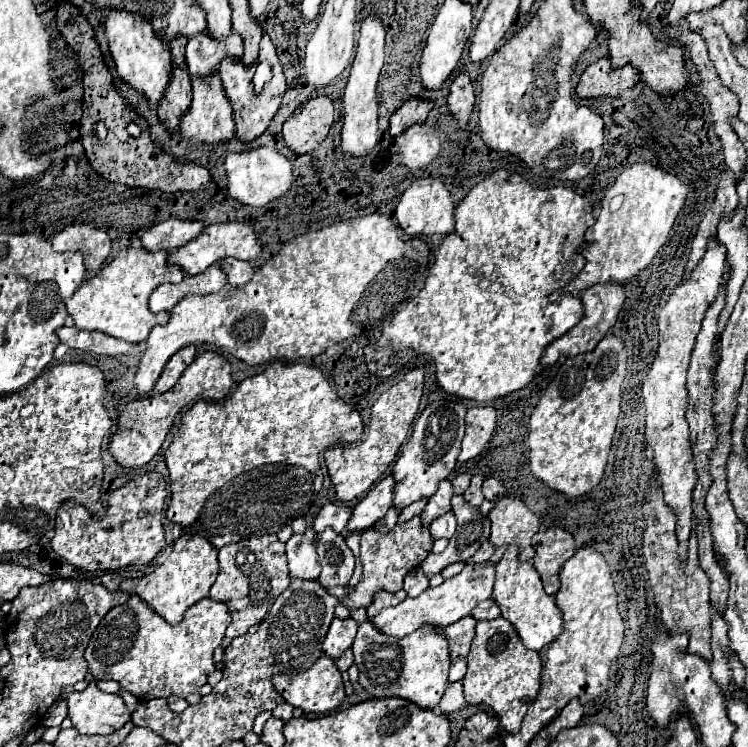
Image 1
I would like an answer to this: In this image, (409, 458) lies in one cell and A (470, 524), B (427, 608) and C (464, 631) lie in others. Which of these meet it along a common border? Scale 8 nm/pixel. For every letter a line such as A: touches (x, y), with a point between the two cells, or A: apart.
A: apart
B: apart
C: apart

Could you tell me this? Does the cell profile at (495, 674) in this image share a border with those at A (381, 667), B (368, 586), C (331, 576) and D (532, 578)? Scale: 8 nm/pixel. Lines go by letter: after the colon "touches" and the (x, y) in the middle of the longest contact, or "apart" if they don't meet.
A: apart
B: apart
C: apart
D: touches (518, 634)

